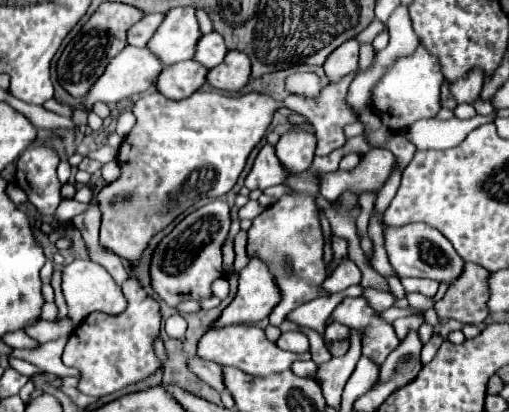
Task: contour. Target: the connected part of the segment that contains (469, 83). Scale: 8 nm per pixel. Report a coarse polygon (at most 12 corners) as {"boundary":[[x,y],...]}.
{"boundary":[[473,70],[451,84],[457,104],[475,102],[483,88],[483,74]]}

